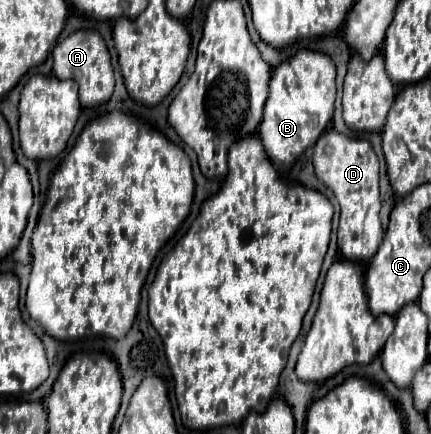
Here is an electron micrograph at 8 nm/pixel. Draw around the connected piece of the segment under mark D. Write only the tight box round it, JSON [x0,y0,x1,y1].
[313,130,383,260]

